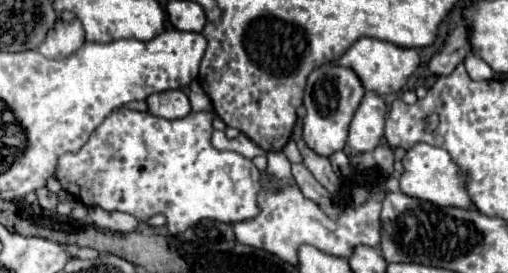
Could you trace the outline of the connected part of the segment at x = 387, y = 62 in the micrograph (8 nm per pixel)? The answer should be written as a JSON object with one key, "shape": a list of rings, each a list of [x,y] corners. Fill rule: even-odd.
{"shape":[[[360,38],[334,64],[352,68],[358,74],[358,78],[362,80],[366,90],[384,96],[384,94],[398,92],[406,84],[410,74],[418,68],[420,56],[414,48],[402,48],[402,46],[392,44],[392,42],[384,42],[384,40],[376,40],[376,38]]]}

